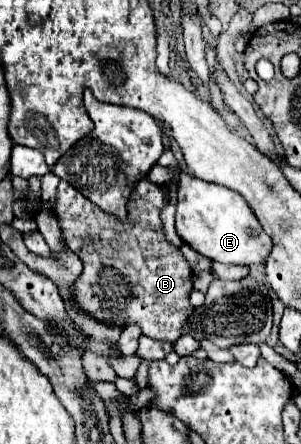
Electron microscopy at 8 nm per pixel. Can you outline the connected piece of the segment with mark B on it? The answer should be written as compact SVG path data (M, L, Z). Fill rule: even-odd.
M146 177L134 187L128 199L128 223L122 223L110 217L108 213L100 211L98 207L94 207L94 203L90 203L80 191L70 187L70 183L66 181L60 181L56 193L56 217L64 233L64 241L72 251L78 253L78 257L84 263L80 277L74 281L70 289L72 305L110 327L116 325L124 329L130 325L138 325L142 329L142 335L150 339L176 343L182 337L182 327L186 319L194 311L194 305L190 303L190 291L194 289L194 285L192 285L192 269L184 259L182 251L172 243L168 243L164 237L164 227L160 219L162 207L164 207L162 187L148 181ZM86 237L92 239L92 243L84 243Z

